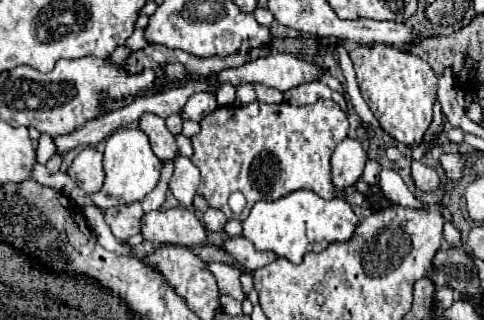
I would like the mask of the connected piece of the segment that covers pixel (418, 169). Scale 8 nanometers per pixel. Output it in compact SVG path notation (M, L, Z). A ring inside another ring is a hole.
M413 161L413 181L415 181L415 187L421 189L421 191L433 191L439 187L439 175L435 169L419 163L419 161Z

